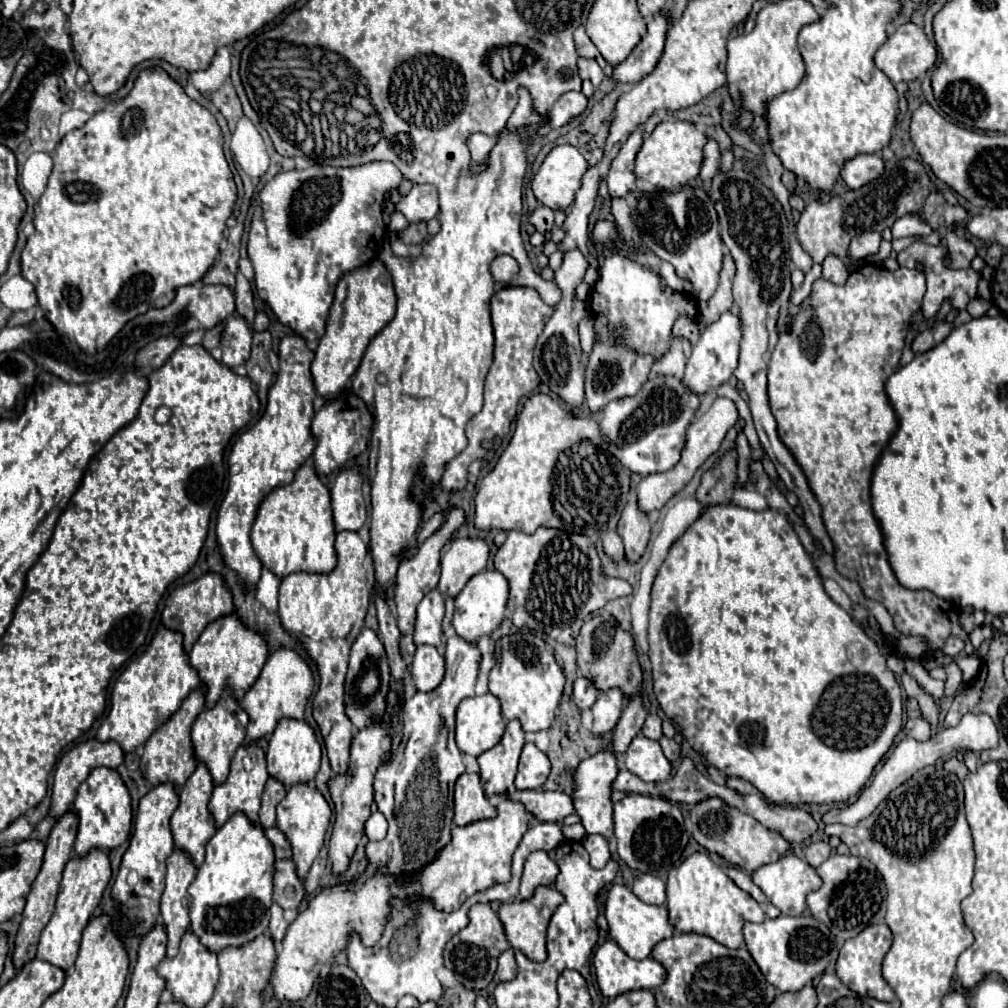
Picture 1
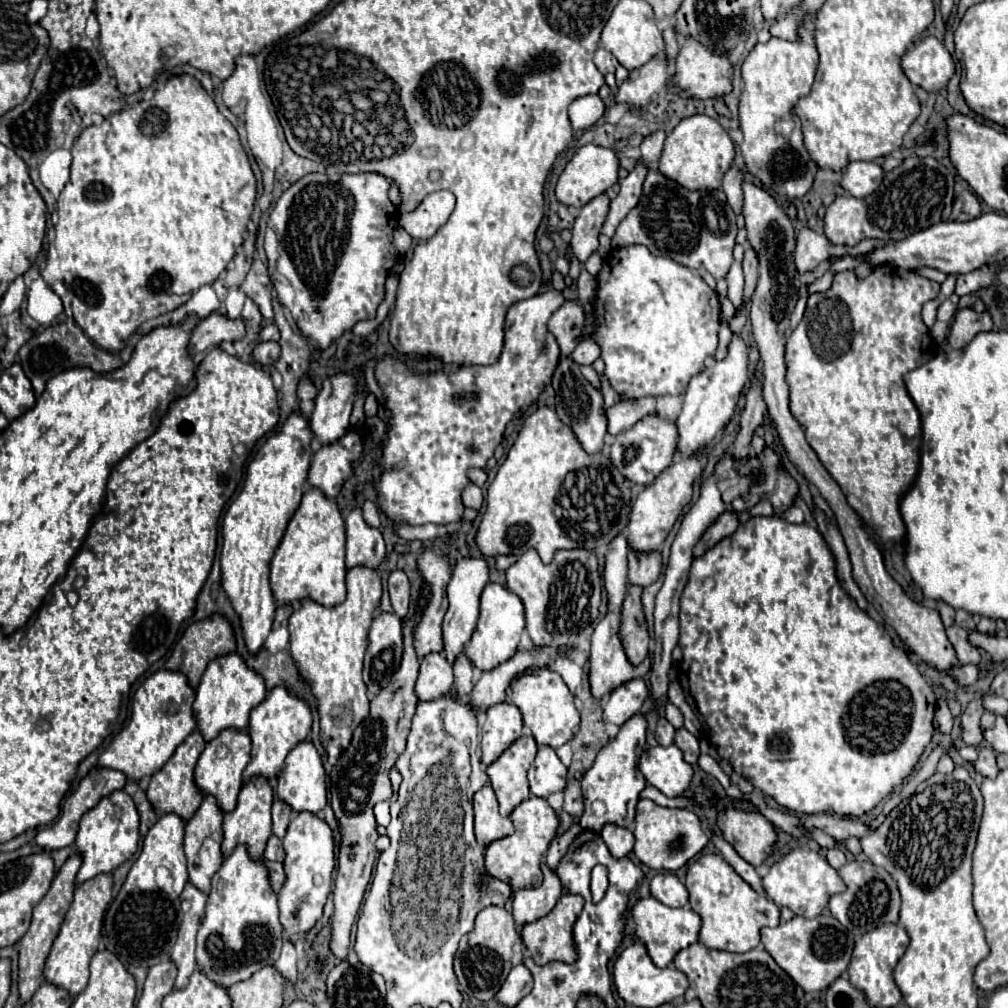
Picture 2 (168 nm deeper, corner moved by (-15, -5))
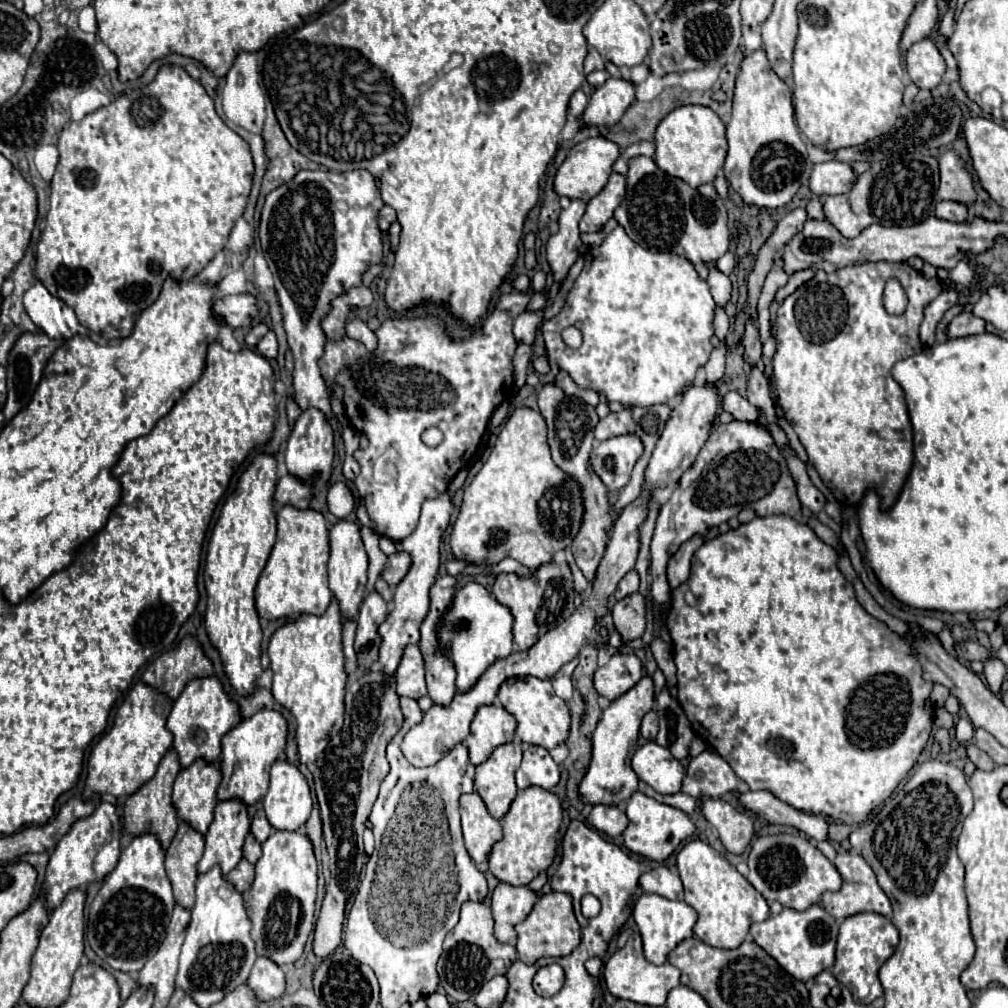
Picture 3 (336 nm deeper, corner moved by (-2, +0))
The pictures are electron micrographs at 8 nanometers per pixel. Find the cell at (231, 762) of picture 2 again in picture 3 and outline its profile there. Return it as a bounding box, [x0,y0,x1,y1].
[172,759,222,833]

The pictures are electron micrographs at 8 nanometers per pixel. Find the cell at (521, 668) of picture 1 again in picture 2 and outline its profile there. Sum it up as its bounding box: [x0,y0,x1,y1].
[509,668,579,748]

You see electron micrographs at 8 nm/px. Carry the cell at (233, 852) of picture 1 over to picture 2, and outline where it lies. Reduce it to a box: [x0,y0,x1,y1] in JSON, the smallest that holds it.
[197,846,283,990]

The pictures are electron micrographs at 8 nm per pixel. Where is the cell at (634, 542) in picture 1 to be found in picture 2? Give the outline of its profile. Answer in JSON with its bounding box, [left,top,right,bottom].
[629,550,661,588]

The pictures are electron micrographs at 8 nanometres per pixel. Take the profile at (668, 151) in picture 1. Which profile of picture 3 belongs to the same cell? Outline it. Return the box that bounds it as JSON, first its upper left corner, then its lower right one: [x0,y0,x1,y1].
[654,105,726,187]

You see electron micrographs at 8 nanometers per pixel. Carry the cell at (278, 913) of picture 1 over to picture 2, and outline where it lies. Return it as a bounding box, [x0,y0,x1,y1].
[273,942,297,984]

